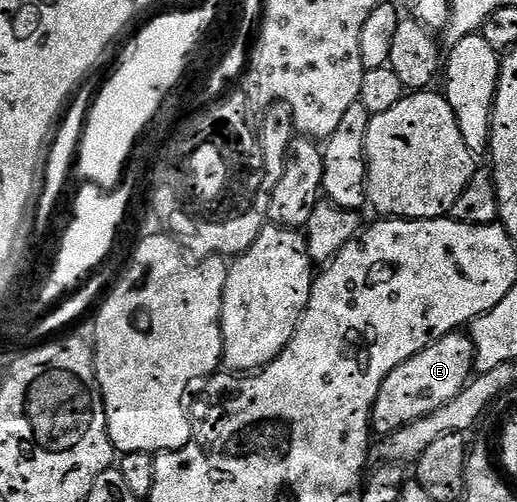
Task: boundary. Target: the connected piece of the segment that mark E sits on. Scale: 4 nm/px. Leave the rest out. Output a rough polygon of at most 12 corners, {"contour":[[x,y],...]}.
{"contour":[[447,334],[397,364],[373,404],[386,436],[467,387],[475,349]]}

